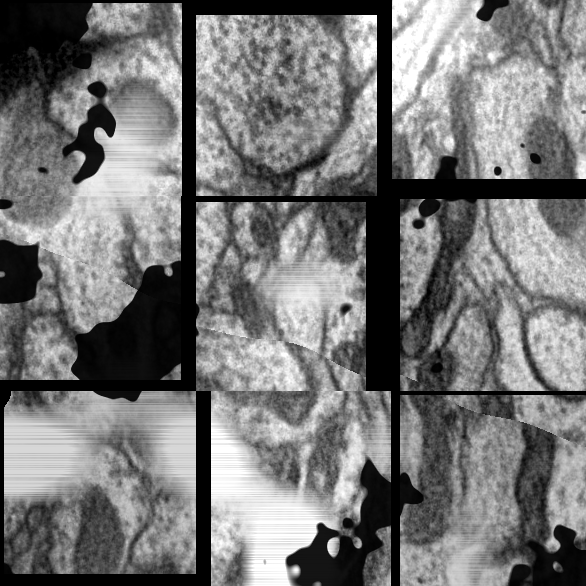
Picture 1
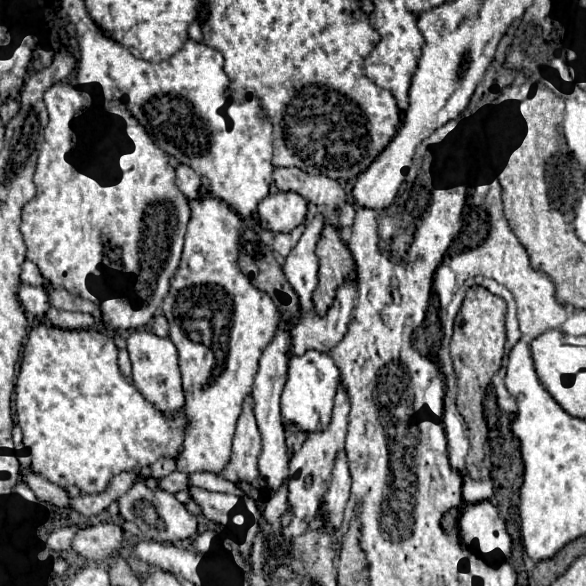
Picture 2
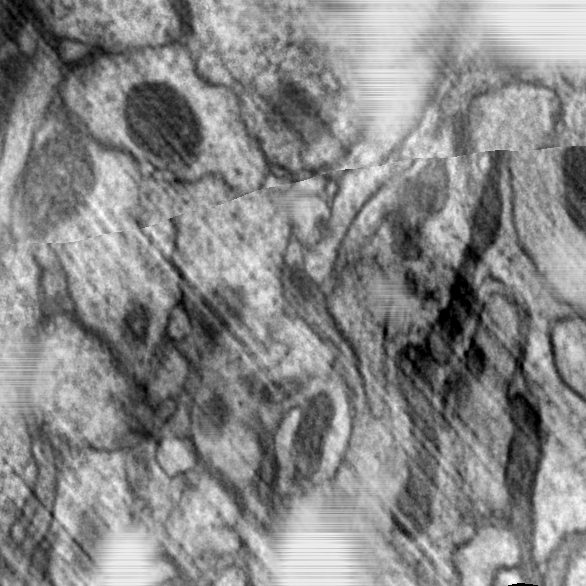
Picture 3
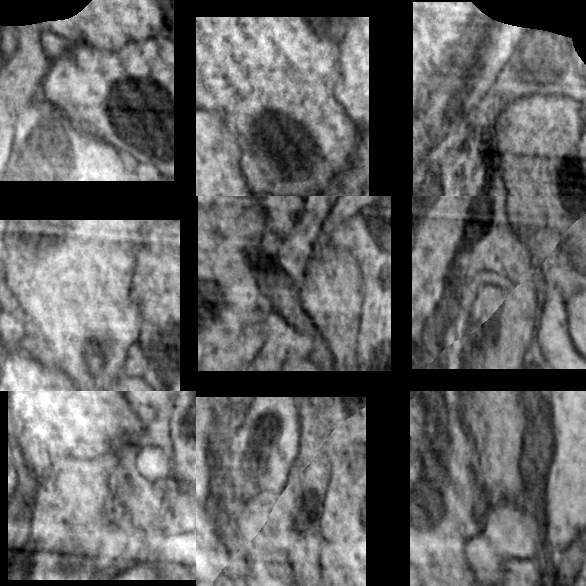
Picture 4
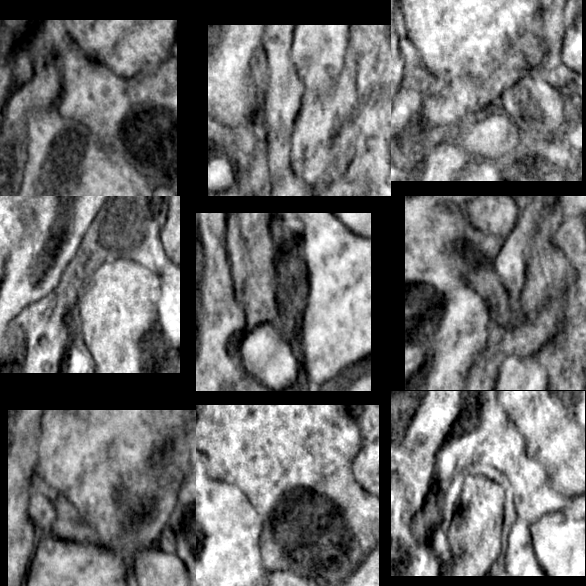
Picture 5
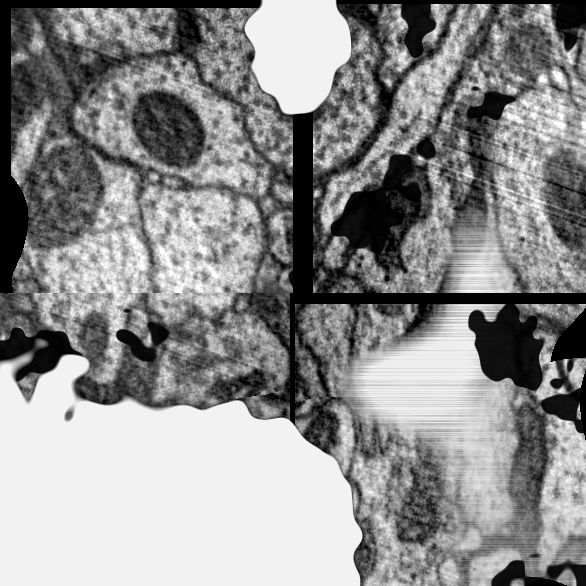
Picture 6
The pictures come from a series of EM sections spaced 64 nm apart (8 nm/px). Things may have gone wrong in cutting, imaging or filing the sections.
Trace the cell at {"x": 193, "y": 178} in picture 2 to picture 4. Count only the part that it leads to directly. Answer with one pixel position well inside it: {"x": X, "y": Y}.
{"x": 146, "y": 172}

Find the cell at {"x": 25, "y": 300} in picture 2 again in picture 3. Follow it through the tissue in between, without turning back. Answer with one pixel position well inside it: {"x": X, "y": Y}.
{"x": 55, "y": 287}

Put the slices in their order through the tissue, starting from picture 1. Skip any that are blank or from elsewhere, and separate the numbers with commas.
1, 6, 3, 4, 5, 2

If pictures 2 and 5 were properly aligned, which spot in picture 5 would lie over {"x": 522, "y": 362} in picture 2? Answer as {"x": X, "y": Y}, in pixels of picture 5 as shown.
{"x": 520, "y": 546}

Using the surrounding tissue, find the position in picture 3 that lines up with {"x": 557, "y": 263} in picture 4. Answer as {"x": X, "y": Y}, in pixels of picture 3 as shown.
{"x": 541, "y": 294}

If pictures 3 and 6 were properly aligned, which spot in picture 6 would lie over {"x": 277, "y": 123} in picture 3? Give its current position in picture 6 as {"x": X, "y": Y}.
{"x": 283, "y": 131}

